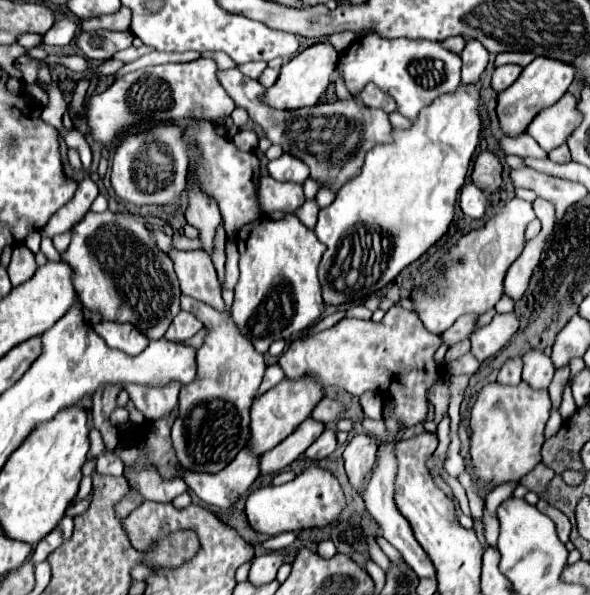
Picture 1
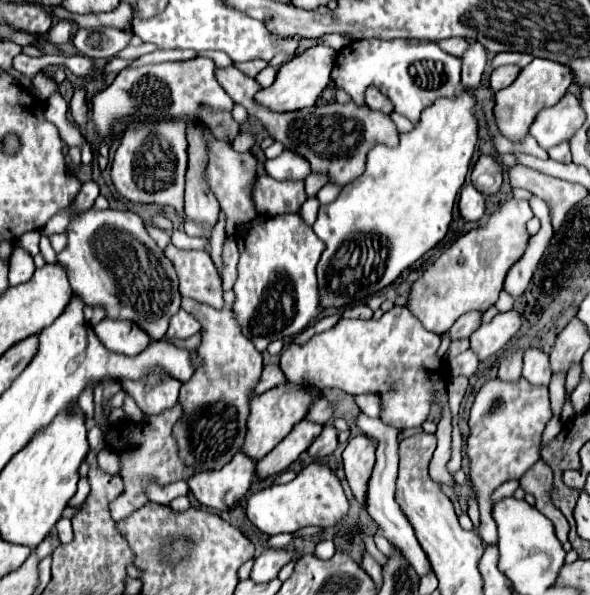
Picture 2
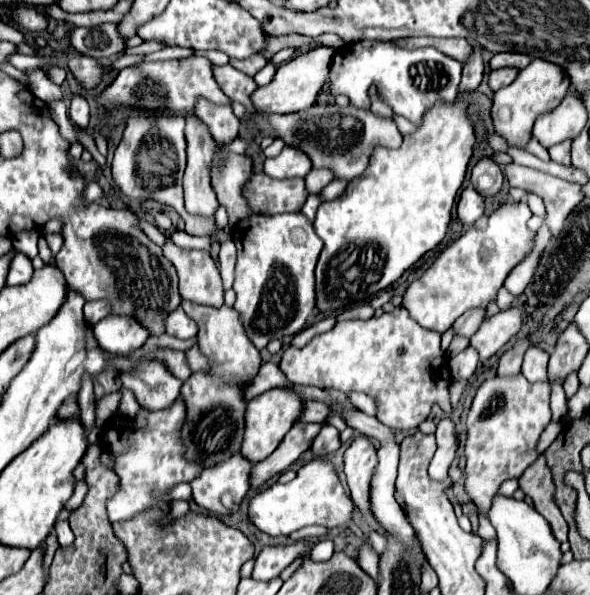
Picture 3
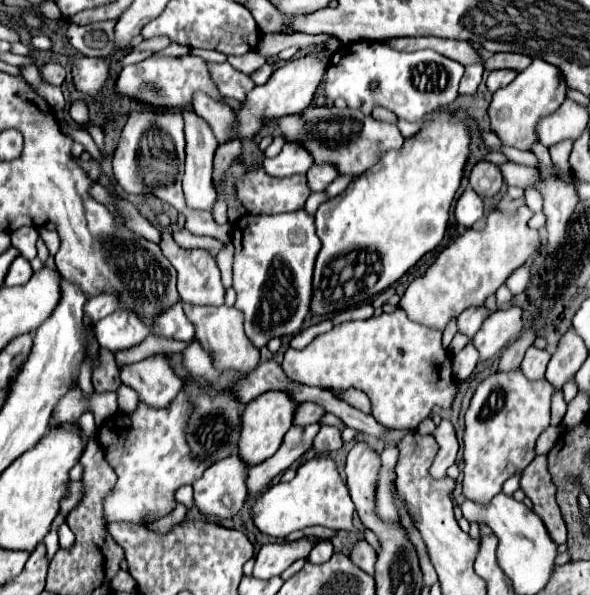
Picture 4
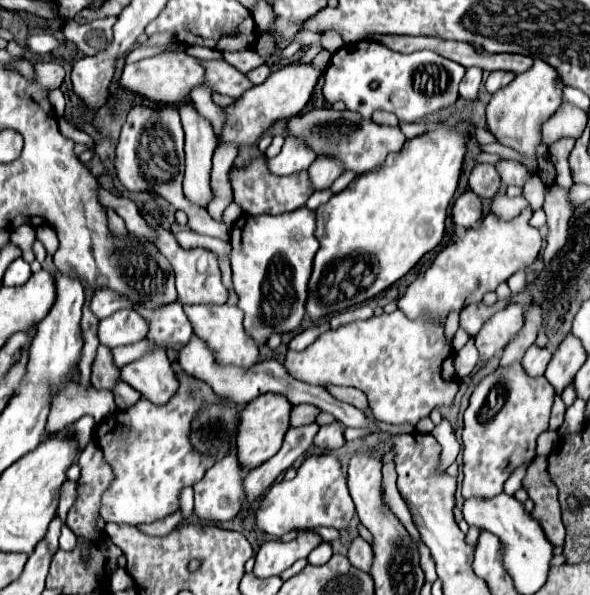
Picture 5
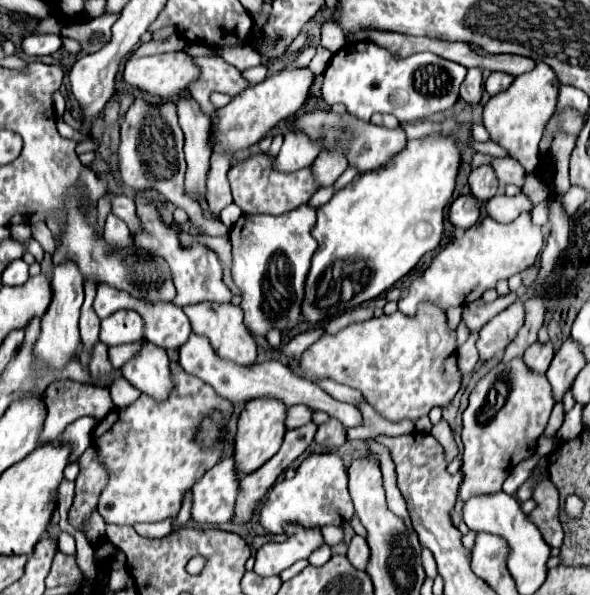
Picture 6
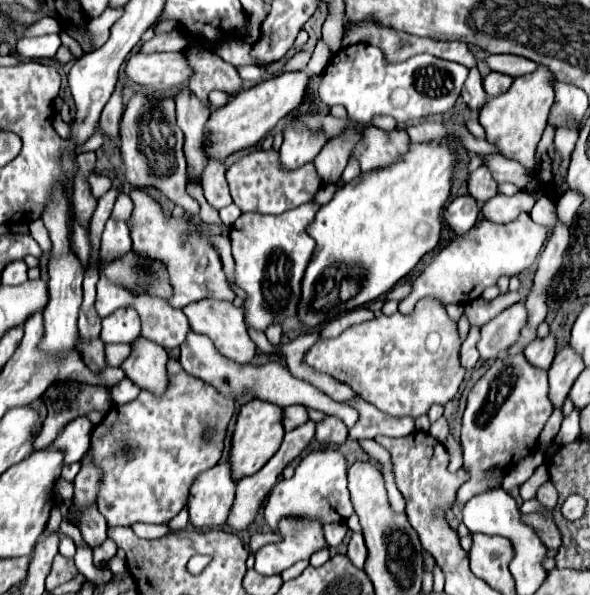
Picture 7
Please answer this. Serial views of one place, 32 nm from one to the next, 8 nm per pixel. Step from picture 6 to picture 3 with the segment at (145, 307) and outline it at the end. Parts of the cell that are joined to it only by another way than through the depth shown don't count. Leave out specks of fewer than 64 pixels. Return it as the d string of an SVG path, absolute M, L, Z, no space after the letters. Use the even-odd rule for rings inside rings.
M178 306L164 318L164 334L176 336L180 340L188 340L196 336L196 322L186 316L182 306Z

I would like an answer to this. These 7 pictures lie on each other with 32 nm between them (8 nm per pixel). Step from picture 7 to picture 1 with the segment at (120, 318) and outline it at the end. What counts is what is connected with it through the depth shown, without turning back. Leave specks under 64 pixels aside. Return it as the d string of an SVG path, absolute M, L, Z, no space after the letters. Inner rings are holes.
M102 320L100 324L94 326L94 330L108 344L108 348L126 352L128 356L140 354L150 342L138 328L134 328L134 324L120 324L120 322Z

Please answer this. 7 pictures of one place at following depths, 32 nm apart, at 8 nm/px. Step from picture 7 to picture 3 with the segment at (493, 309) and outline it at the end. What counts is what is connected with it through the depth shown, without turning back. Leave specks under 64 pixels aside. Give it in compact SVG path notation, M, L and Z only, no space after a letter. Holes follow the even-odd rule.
M472 308L472 310L464 312L464 316L460 316L456 320L454 330L456 330L456 334L470 338L480 328L480 324L482 324L484 318L486 318L486 310L484 308Z

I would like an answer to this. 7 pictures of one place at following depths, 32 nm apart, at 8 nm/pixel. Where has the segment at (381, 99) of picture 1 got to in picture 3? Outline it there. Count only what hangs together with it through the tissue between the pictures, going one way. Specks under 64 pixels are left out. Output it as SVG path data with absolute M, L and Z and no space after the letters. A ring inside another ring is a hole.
M372 88L372 92L370 92L370 96L372 96L372 112L376 114L376 116L382 116L382 118L394 118L394 112L388 108L388 106L384 106L384 104L380 104L380 100L376 98L376 90Z

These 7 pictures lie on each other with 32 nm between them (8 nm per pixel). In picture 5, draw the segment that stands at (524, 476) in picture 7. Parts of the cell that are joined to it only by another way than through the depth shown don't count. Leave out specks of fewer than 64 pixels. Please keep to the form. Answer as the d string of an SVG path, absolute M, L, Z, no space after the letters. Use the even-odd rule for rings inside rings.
M524 464L524 466L518 466L512 474L510 474L510 478L504 482L504 492L506 494L514 494L520 486L522 486L522 480L524 480L524 476L526 476L526 468L528 468L530 464Z

